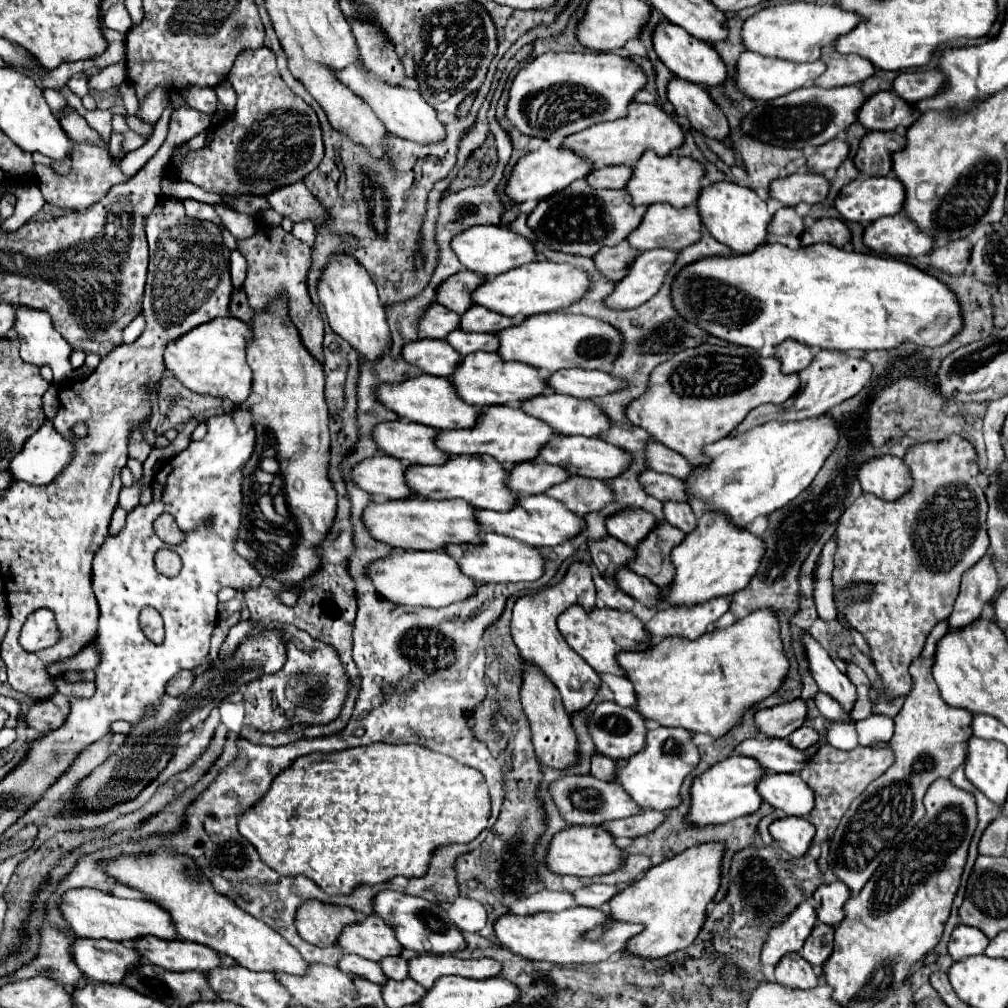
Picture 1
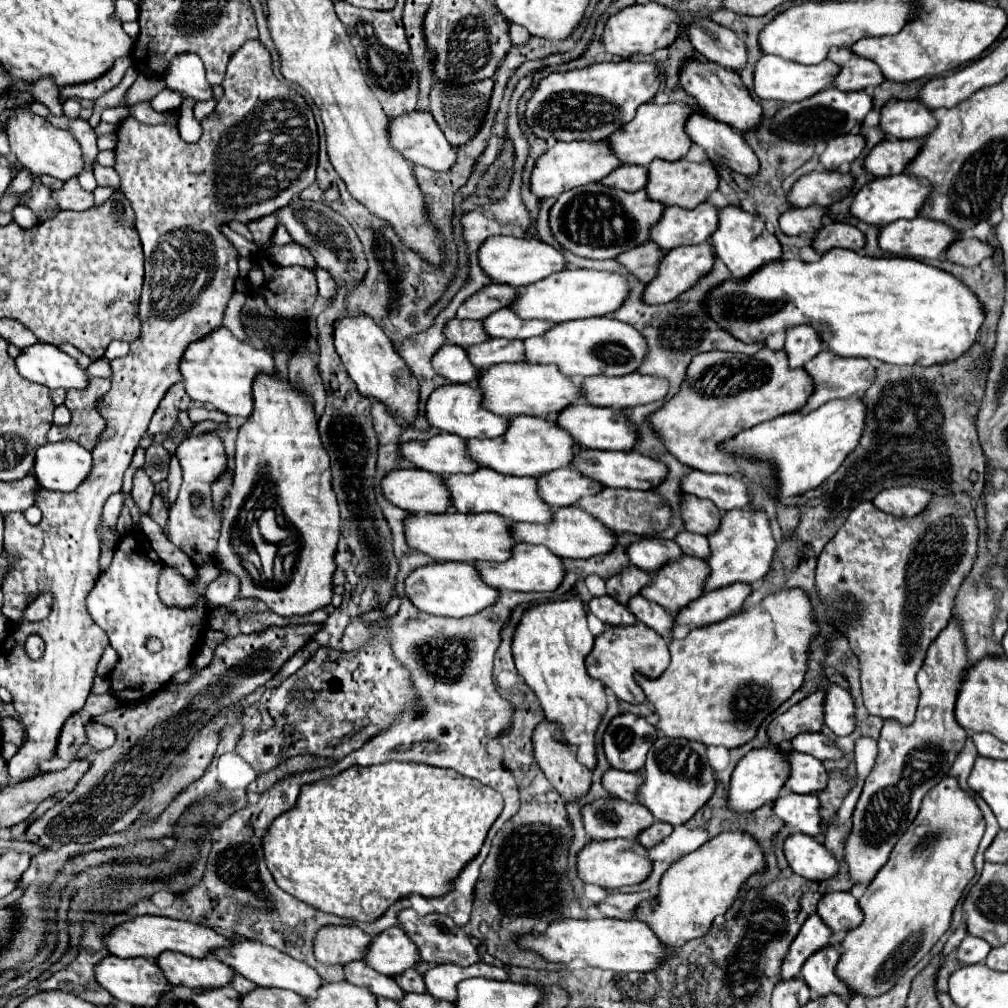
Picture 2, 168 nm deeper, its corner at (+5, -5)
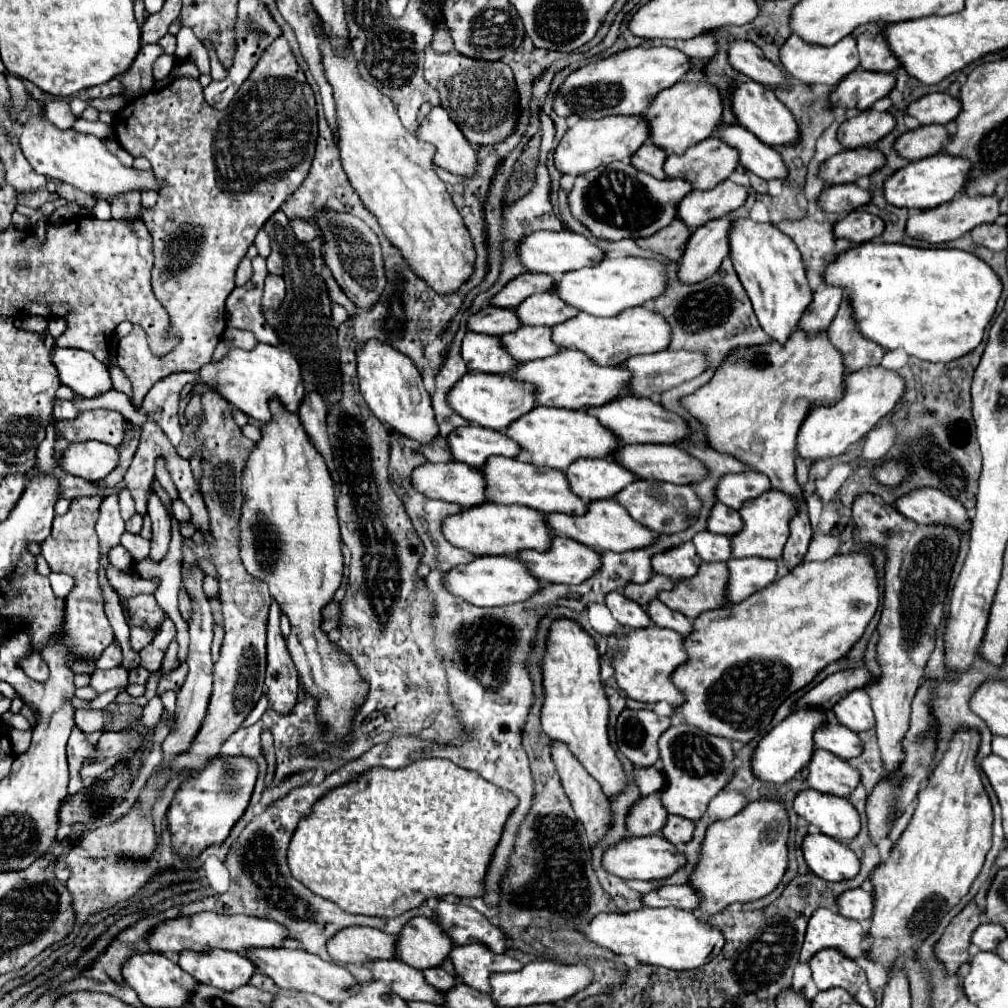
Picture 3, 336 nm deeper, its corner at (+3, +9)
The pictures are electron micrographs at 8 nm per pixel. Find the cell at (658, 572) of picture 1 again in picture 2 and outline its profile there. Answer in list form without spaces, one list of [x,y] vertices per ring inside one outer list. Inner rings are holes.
[[[683,556],[683,560],[655,572],[653,584],[647,586],[641,596],[675,614],[703,594],[703,584],[709,574],[711,568],[707,568],[703,560]]]

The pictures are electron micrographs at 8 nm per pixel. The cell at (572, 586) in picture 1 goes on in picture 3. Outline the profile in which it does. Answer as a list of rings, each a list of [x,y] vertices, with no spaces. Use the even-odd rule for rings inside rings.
[[[557,618],[547,634],[545,652],[541,660],[545,702],[541,708],[543,732],[565,742],[585,770],[601,784],[607,796],[625,788],[625,774],[607,736],[609,698],[599,676],[599,652],[595,640],[571,618]]]

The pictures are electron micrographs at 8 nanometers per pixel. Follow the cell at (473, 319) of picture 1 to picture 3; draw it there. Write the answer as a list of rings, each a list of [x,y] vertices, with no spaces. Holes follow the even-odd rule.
[[[553,292],[533,294],[533,298],[525,298],[515,310],[523,326],[555,326],[577,316],[577,308],[565,304]]]

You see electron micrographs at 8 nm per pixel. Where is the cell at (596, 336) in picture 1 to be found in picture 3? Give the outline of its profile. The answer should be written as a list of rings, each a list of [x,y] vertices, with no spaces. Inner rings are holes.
[[[637,306],[623,310],[615,318],[599,318],[579,312],[577,318],[569,318],[569,322],[561,322],[561,326],[551,328],[551,338],[559,348],[579,350],[599,366],[617,366],[629,356],[653,354],[665,350],[669,346],[671,330],[657,312]]]

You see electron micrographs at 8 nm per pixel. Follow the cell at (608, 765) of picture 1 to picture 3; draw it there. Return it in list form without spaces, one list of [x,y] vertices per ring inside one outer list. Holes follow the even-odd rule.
[[[657,766],[635,768],[635,784],[637,784],[641,796],[647,796],[653,792],[659,792],[665,784],[665,778]]]

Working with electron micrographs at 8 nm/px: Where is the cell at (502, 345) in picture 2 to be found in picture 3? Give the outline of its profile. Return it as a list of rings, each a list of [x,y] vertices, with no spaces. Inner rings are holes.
[[[521,326],[513,334],[499,336],[499,340],[505,352],[509,352],[517,362],[547,358],[559,352],[559,348],[551,340],[549,326]]]

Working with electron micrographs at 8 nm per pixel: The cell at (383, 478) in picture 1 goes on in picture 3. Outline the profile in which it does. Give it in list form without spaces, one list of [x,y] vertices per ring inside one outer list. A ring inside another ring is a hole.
[[[425,462],[411,472],[411,484],[427,498],[453,502],[461,508],[469,508],[485,502],[483,478],[477,468],[463,462],[433,464]]]

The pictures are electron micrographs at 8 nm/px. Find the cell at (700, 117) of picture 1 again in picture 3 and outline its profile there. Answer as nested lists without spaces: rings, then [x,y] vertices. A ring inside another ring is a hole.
[[[721,122],[717,126],[717,134],[725,144],[739,150],[739,164],[745,170],[757,174],[763,180],[771,180],[771,178],[785,180],[787,170],[777,150],[763,144],[755,134],[745,130],[741,124]]]

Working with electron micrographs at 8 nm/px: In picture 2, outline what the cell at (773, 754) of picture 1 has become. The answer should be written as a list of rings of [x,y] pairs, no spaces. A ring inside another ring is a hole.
[[[789,750],[789,762],[791,776],[785,784],[787,790],[795,794],[817,794],[827,786],[829,774],[825,774],[825,766],[821,760]]]

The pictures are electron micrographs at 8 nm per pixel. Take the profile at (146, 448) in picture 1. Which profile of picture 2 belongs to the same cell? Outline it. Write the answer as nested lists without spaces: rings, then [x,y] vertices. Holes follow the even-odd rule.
[[[137,470],[135,478],[133,478],[133,490],[131,496],[135,500],[135,504],[139,506],[139,510],[143,514],[149,514],[149,506],[151,506],[151,498],[155,494],[153,482],[149,480],[149,476],[145,474],[145,470]]]

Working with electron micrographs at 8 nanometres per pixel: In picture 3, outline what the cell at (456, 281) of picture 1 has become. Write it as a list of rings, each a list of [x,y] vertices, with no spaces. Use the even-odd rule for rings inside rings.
[[[525,272],[519,274],[517,278],[509,280],[507,286],[491,298],[493,306],[501,308],[515,308],[519,302],[523,302],[527,296],[535,292],[547,292],[555,286],[555,278],[549,274],[535,274],[535,272]]]

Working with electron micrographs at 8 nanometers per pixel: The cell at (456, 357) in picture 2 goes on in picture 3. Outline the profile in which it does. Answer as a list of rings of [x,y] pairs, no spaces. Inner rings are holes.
[[[467,332],[461,344],[461,358],[471,372],[511,372],[517,362],[503,350],[497,336]]]

